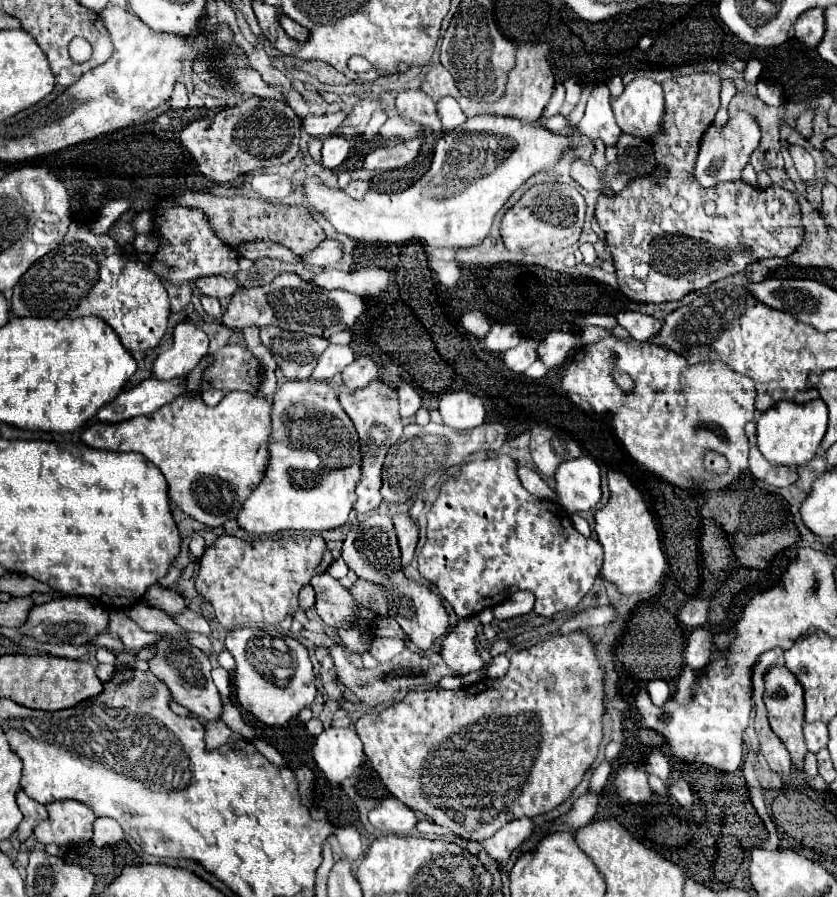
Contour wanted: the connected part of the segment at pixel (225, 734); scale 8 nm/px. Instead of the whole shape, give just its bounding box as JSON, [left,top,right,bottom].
[206,720,242,748]

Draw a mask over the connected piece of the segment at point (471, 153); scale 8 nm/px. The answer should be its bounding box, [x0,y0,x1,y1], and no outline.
[298,84,622,248]

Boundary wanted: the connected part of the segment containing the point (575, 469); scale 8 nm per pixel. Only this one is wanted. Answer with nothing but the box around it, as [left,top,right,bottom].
[556,456,600,512]

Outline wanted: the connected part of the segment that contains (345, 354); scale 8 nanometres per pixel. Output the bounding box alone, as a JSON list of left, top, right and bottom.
[312,344,354,380]

